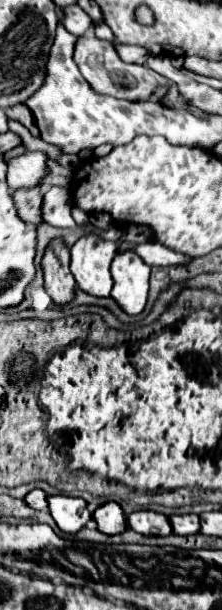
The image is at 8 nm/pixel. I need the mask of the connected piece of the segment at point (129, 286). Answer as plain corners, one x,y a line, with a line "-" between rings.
117,253
111,263
113,275
113,299
129,313
137,315
147,303
149,291
149,265
139,261
137,253

